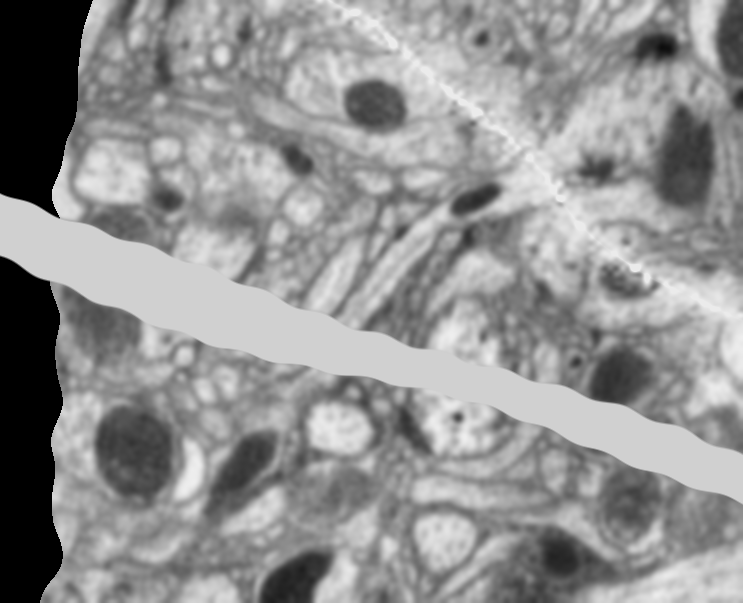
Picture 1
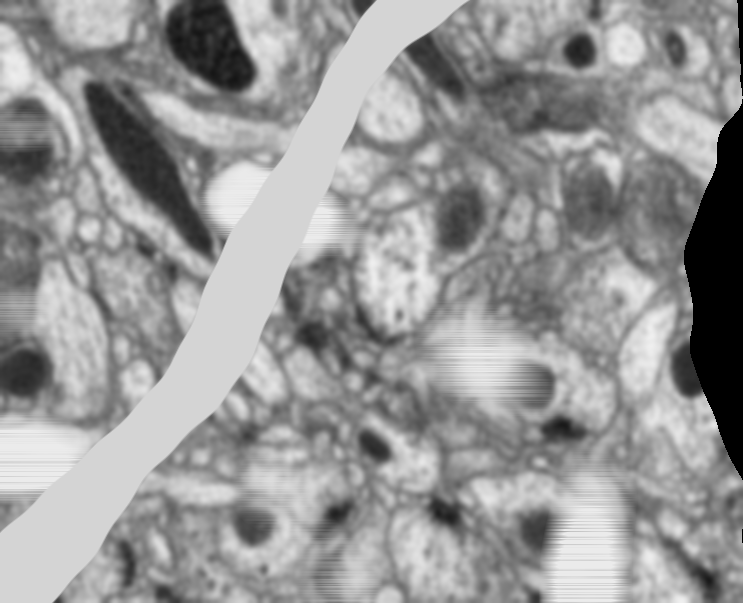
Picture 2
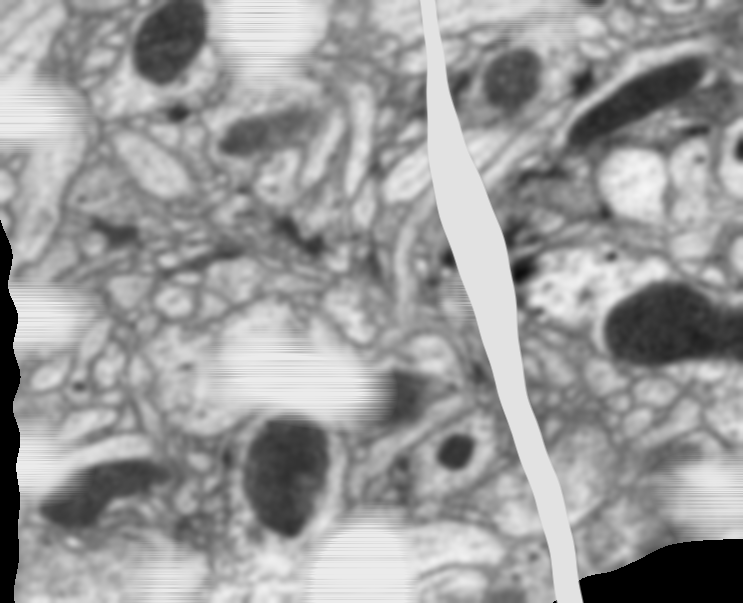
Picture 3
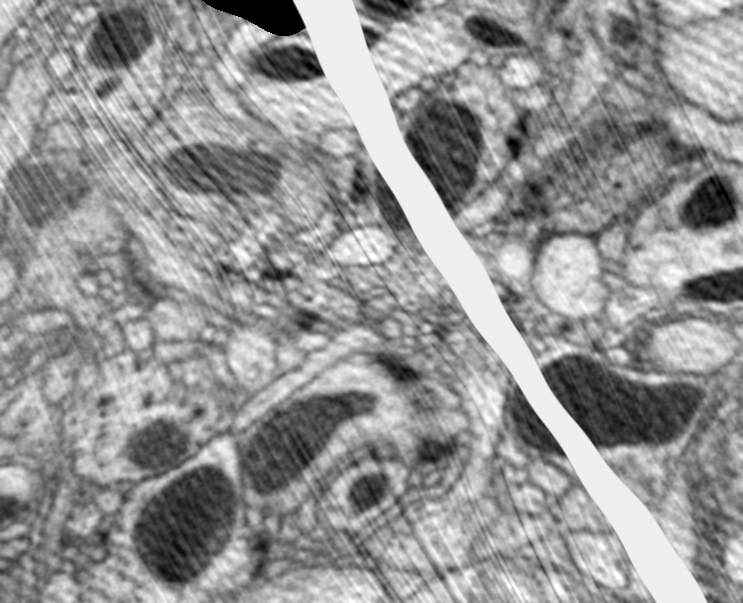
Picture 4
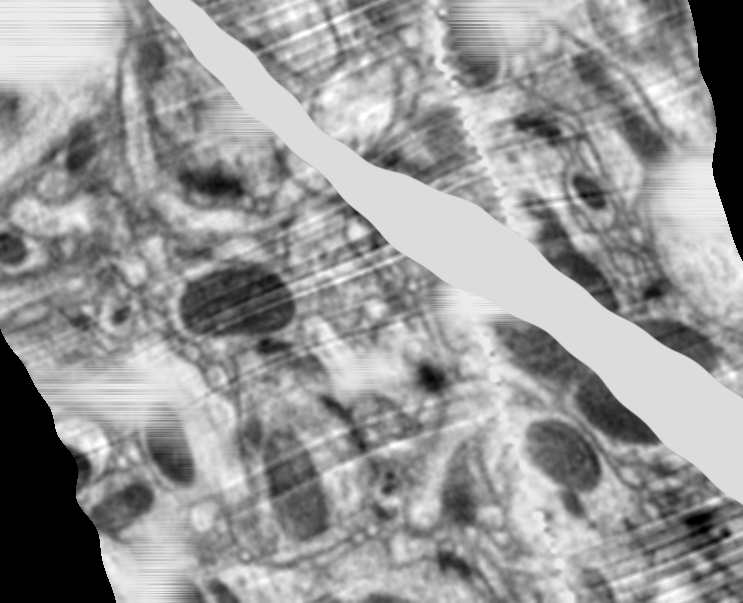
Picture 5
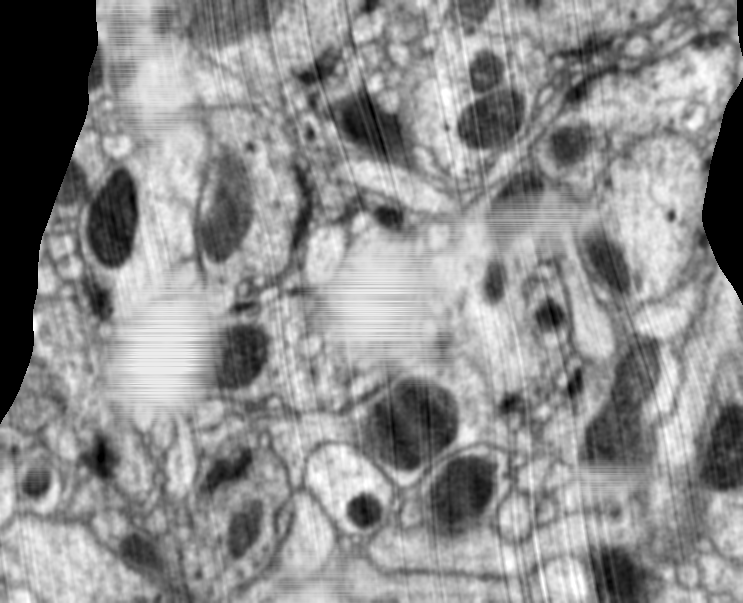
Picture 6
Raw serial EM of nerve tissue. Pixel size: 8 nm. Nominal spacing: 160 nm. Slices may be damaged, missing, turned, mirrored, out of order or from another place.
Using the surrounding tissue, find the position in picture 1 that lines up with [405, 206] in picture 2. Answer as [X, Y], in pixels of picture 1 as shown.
[455, 469]

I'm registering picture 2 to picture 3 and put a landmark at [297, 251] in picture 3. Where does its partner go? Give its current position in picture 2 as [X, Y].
[341, 513]

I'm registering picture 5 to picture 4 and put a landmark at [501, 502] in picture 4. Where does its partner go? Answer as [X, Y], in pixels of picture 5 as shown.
[560, 71]

